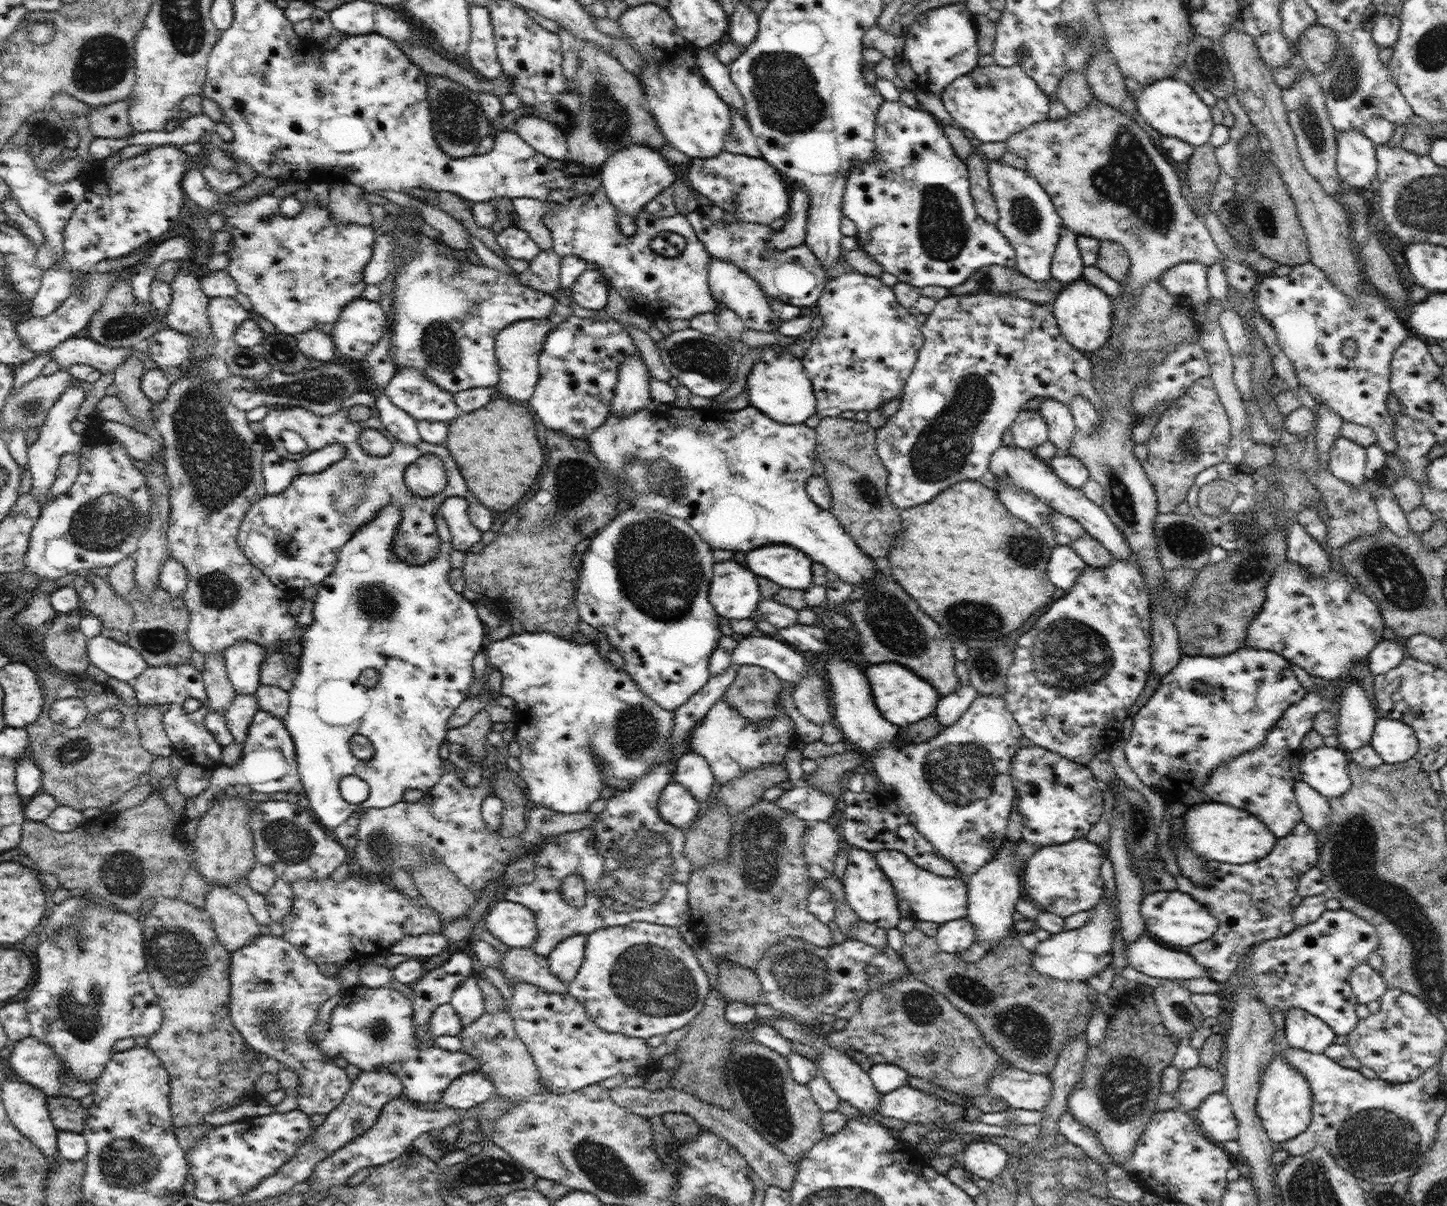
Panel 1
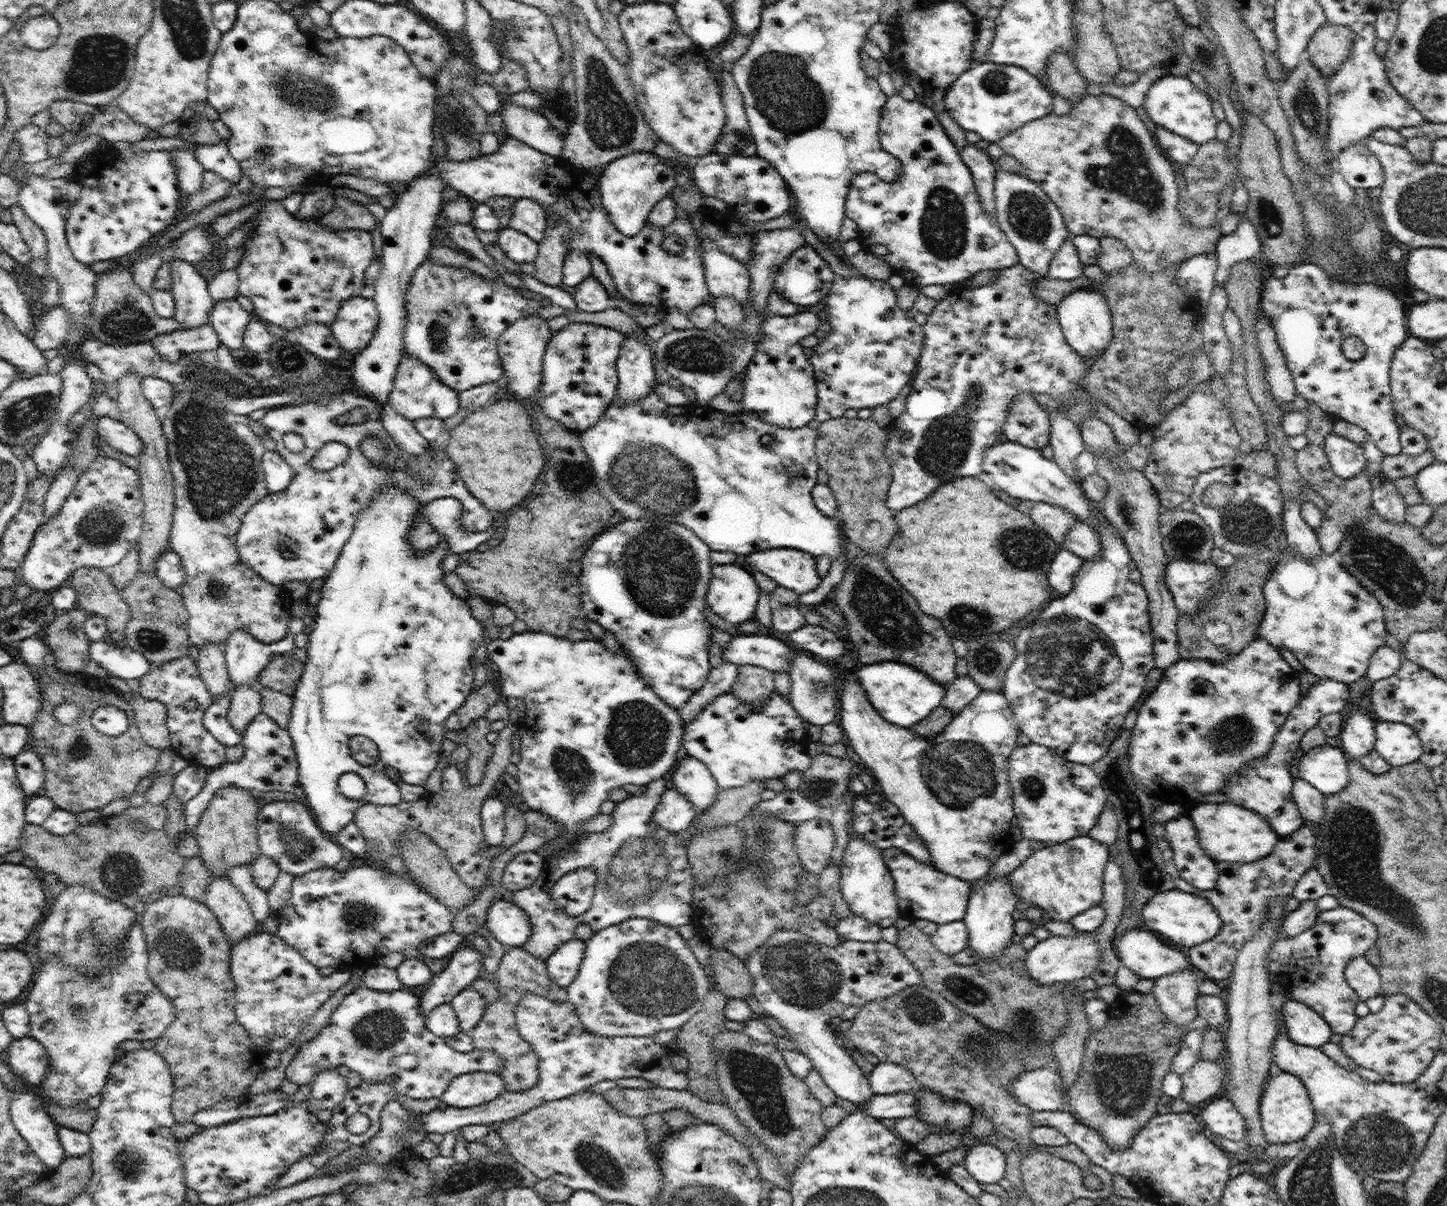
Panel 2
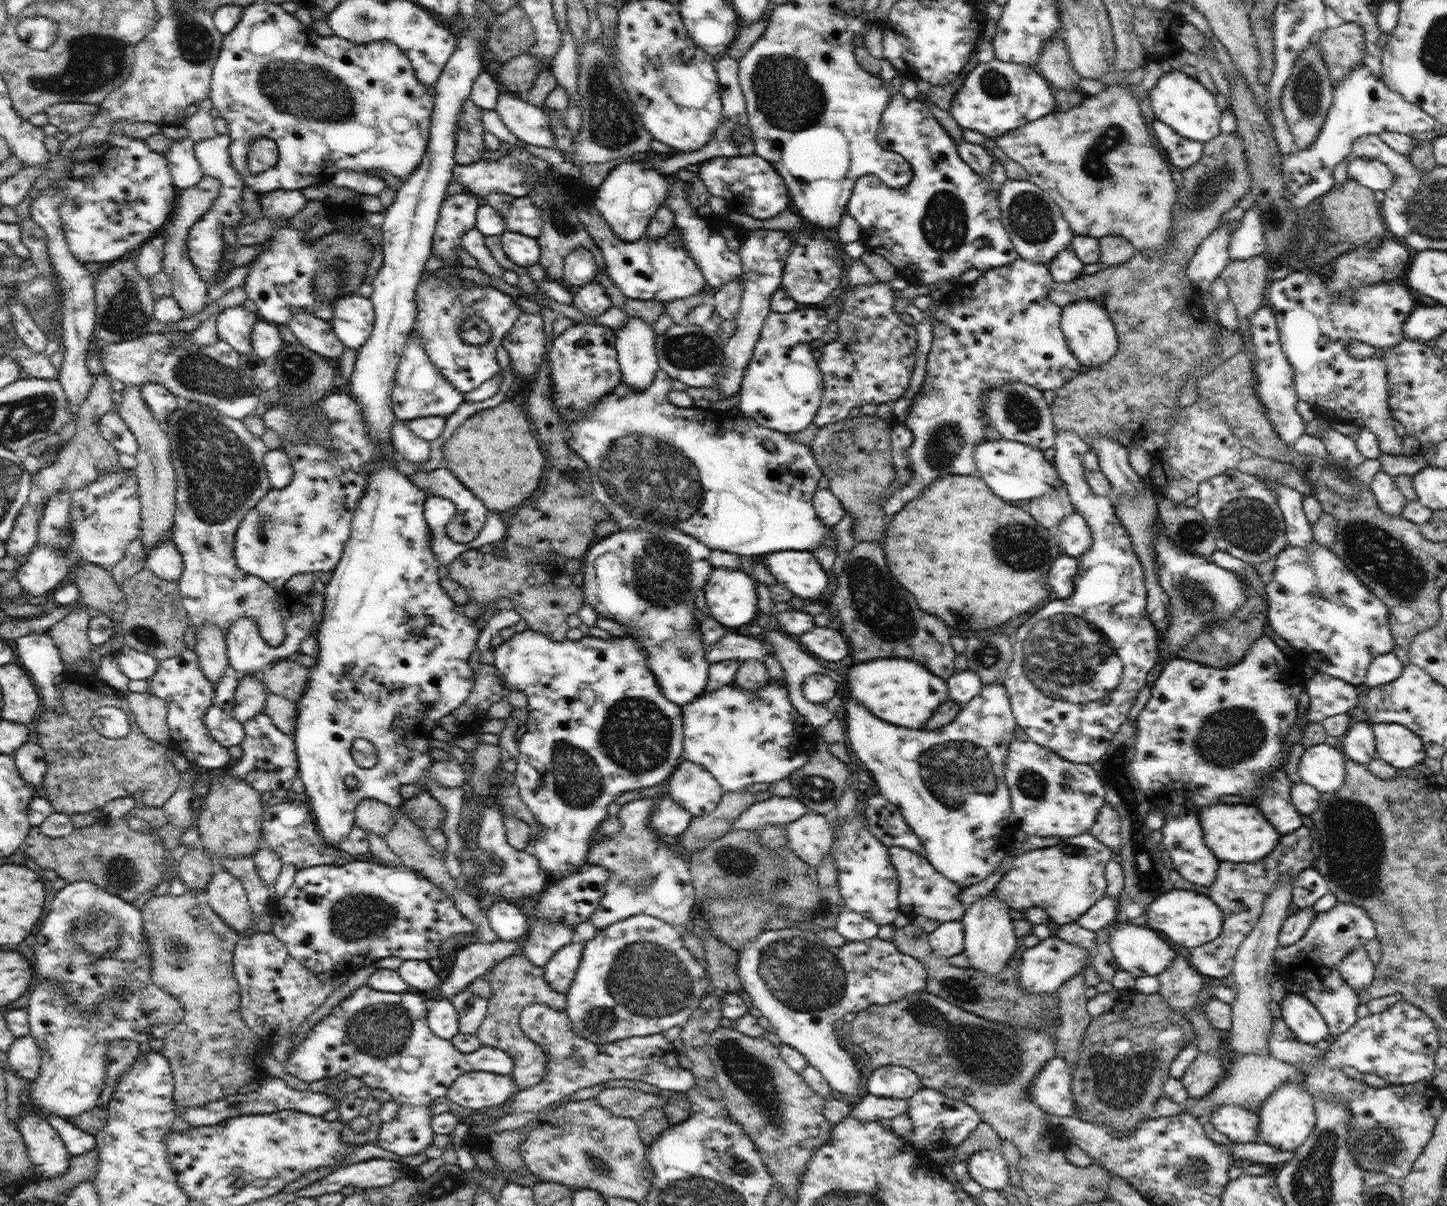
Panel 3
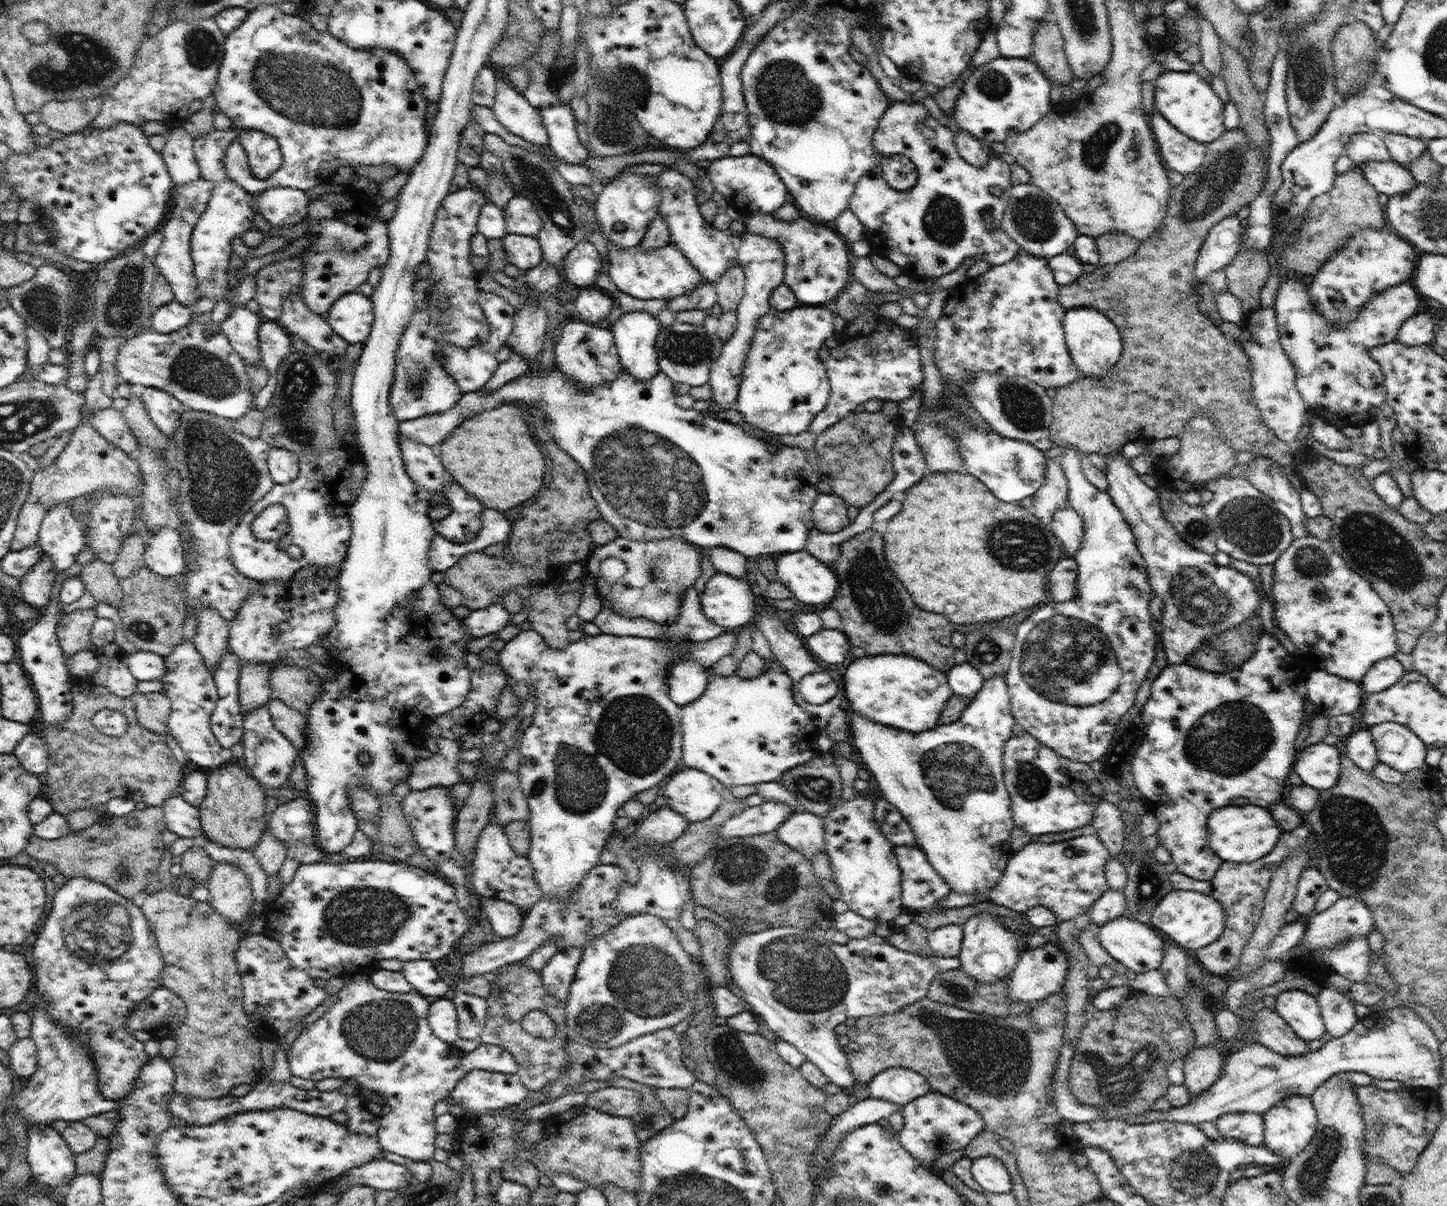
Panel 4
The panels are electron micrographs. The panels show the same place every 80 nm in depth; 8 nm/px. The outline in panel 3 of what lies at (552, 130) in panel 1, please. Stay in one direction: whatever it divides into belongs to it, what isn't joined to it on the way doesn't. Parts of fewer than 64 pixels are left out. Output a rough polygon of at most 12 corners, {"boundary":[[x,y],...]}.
{"boundary":[[500,90],[495,111],[518,141],[558,149],[542,107]]}

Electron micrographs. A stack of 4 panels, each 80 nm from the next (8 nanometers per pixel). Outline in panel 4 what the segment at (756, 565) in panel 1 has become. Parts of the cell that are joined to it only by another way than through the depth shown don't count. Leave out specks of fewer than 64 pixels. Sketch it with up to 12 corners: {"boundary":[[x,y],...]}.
{"boundary":[[806,549],[776,555],[778,581],[804,605],[832,604],[839,580]]}

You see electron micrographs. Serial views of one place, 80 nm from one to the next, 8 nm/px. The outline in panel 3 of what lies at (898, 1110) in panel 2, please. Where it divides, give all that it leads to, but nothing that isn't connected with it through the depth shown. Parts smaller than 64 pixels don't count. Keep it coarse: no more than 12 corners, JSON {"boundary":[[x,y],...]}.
{"boundary":[[868,1093],[853,1101],[850,1118],[894,1119],[908,1112],[908,1101]]}

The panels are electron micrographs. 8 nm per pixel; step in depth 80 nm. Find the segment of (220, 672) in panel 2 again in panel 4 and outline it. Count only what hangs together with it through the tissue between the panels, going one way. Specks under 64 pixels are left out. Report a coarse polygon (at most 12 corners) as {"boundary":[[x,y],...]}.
{"boundary":[[200,608],[192,642],[210,674],[228,652],[229,623]]}

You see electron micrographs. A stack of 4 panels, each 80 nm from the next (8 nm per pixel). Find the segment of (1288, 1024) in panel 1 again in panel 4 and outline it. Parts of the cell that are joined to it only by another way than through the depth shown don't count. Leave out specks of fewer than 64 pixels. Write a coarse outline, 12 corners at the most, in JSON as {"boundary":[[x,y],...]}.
{"boundary":[[1288,989],[1275,1011],[1306,1042],[1326,1033],[1318,999]]}

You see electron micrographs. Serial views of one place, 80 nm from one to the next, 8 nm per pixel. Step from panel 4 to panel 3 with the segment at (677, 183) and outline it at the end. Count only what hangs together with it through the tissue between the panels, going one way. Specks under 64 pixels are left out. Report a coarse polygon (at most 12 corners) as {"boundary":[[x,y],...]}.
{"boundary":[[675,176],[665,202],[708,288],[742,281],[739,252],[686,200]]}

